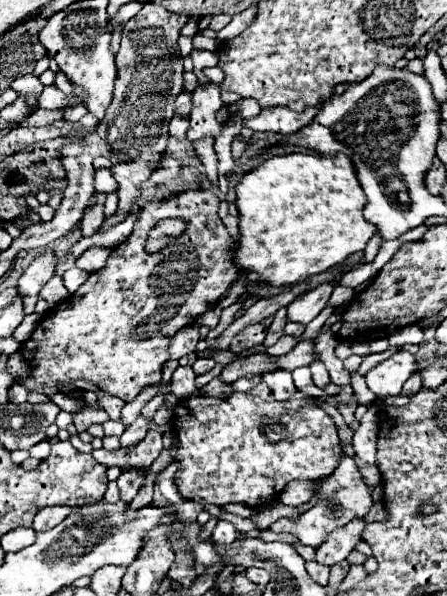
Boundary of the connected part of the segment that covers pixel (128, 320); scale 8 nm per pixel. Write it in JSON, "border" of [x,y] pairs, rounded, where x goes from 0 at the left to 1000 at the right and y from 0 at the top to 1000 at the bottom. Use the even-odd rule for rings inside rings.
{"border":[[[443,317],[380,331],[380,357],[358,354],[358,344],[331,344],[340,347],[340,354],[322,354],[318,347],[309,357],[309,371],[300,374],[300,388],[277,408],[251,418],[237,448],[206,458],[166,495],[134,508],[125,522],[107,522],[72,565],[45,579],[40,592],[72,616],[72,633],[49,646],[63,656],[121,663],[134,643],[166,646],[166,639],[183,636],[233,653],[237,659],[264,663],[273,673],[295,673],[327,646],[358,643],[367,609],[380,602],[376,579],[389,559],[430,542],[470,515],[479,515],[492,495],[532,468],[532,451],[515,438],[519,398],[488,364],[488,341],[492,334],[483,331],[483,324],[474,324],[470,317]],[[331,357],[345,361],[345,371],[362,364],[403,364],[421,374],[421,384],[367,421],[336,428],[322,421],[327,398],[340,384],[340,361],[331,364]]]}

